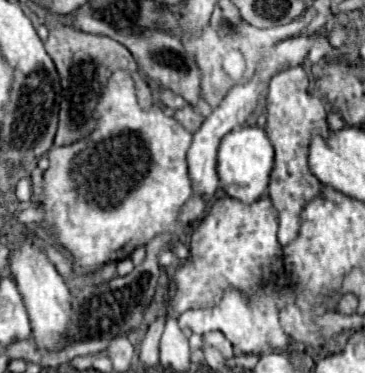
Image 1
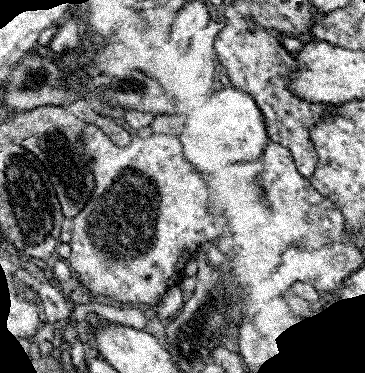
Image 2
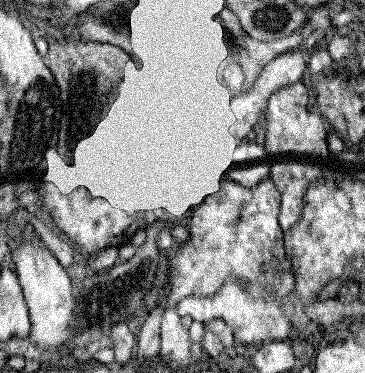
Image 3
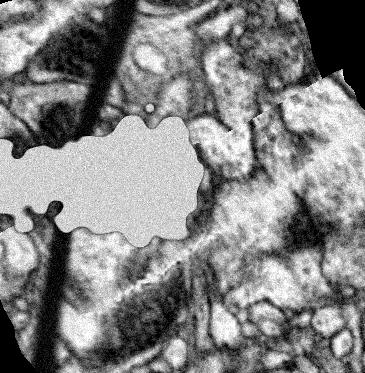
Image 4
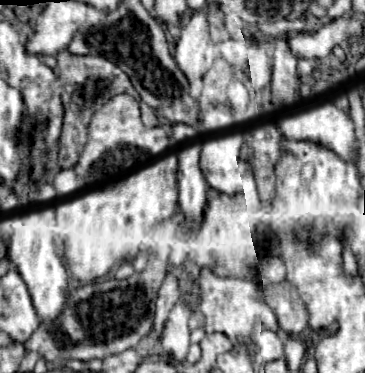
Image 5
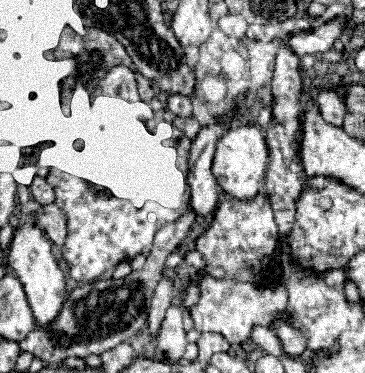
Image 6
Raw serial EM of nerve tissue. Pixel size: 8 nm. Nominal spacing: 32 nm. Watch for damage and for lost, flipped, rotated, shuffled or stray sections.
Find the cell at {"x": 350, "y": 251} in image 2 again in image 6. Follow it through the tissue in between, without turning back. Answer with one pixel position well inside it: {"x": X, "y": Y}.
{"x": 231, "y": 308}

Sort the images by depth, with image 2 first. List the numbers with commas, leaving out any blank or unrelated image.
2, 3, 1, 4, 6, 5

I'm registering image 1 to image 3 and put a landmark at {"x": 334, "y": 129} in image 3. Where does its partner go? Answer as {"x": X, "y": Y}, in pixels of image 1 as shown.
{"x": 335, "y": 110}

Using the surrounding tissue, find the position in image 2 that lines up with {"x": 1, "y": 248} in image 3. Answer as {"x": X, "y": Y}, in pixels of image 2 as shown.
{"x": 78, "y": 345}

